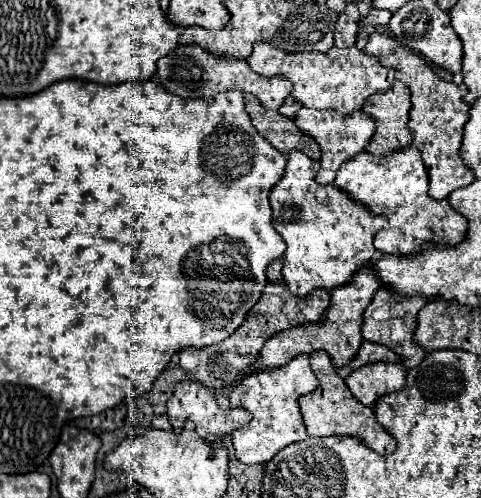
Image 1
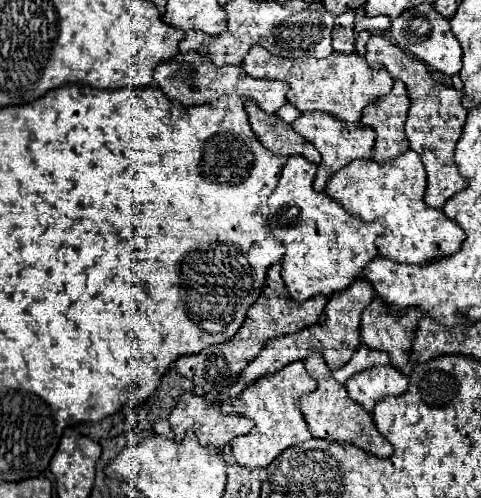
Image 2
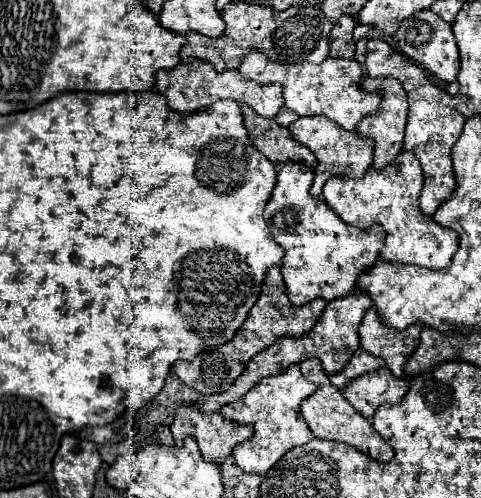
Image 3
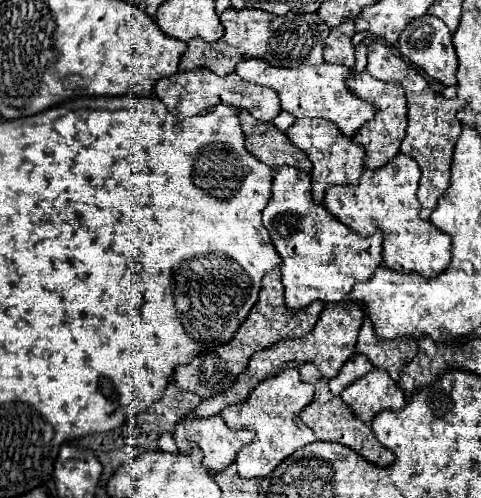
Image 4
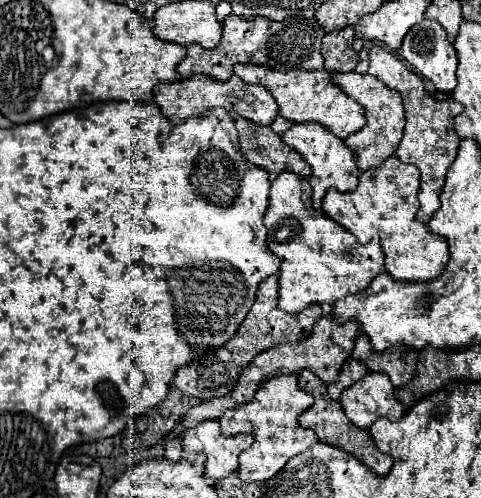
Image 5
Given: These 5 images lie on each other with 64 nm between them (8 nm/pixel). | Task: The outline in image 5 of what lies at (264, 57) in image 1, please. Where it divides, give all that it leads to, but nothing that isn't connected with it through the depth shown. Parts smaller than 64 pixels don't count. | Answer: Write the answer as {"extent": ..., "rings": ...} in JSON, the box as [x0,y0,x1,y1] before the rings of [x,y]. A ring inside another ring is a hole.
{"extent":[234,64,366,138],"rings":[[[234,64],[234,74],[244,80],[246,84],[258,84],[264,86],[278,104],[278,114],[286,120],[292,120],[294,124],[302,122],[318,122],[326,126],[332,134],[338,138],[348,138],[350,134],[358,132],[366,124],[364,108],[330,82],[330,72],[316,70],[316,72],[302,72],[302,70],[290,70],[290,72],[278,72],[266,66],[254,66],[254,64]]]}

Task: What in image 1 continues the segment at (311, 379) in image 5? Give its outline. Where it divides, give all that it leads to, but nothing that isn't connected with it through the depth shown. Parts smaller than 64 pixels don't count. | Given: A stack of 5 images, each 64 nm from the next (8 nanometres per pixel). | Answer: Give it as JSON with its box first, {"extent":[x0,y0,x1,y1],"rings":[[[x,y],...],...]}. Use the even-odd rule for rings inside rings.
{"extent":[300,352,396,454],"rings":[[[312,352],[310,354],[310,368],[320,380],[320,386],[300,396],[300,410],[304,416],[304,424],[308,430],[308,436],[352,436],[364,442],[368,448],[372,448],[378,454],[390,454],[396,448],[396,440],[376,422],[374,410],[364,408],[356,398],[352,398],[346,382],[336,374],[336,368],[332,366],[332,360],[326,352]]]}

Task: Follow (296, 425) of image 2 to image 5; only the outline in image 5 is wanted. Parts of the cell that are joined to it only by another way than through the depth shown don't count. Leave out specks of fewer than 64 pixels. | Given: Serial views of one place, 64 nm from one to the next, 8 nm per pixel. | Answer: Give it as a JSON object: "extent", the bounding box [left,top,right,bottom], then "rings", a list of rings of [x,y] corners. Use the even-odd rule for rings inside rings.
{"extent":[220,374,318,482],"rings":[[[280,374],[264,382],[254,394],[252,402],[236,406],[220,418],[220,428],[224,436],[236,436],[242,432],[250,432],[254,436],[254,444],[240,454],[240,470],[238,470],[240,480],[266,482],[272,476],[276,476],[292,456],[298,456],[314,442],[318,442],[318,436],[314,432],[298,424],[298,416],[304,410],[308,410],[310,404],[312,396],[298,388],[298,378],[290,374]]]}

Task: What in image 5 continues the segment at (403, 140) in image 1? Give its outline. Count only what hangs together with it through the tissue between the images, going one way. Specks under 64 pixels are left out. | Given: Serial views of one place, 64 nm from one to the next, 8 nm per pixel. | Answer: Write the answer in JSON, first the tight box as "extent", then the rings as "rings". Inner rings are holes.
{"extent":[332,72,404,172],"rings":[[[356,72],[332,74],[332,84],[334,82],[338,84],[338,88],[342,88],[344,94],[348,94],[354,102],[358,102],[366,114],[366,126],[344,140],[344,144],[356,154],[358,170],[364,172],[368,168],[380,166],[386,158],[392,156],[392,152],[400,144],[400,138],[404,132],[404,108],[402,108],[400,94],[396,90],[384,86],[380,80],[376,80],[370,74],[364,74],[364,76],[356,74]]]}

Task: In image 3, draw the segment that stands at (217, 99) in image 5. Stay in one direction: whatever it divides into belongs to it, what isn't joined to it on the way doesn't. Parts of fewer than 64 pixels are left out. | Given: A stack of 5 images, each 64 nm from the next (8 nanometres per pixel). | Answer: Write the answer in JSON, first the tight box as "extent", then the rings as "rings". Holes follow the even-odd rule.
{"extent":[156,60,282,118],"rings":[[[192,60],[192,64],[178,64],[172,70],[160,70],[156,74],[156,88],[166,98],[166,104],[180,112],[192,114],[200,108],[208,108],[218,100],[236,100],[238,104],[248,104],[258,116],[274,118],[282,108],[282,88],[278,84],[256,84],[252,80],[244,80],[238,70],[226,70],[218,74],[212,64],[202,60]]]}

